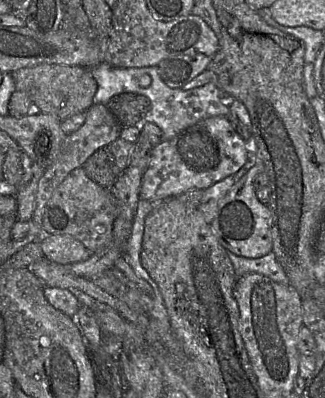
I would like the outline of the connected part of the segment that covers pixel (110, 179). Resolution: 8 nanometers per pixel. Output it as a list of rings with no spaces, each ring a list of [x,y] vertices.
[[[108,146],[96,150],[82,165],[87,176],[105,189],[111,189],[119,170]]]

